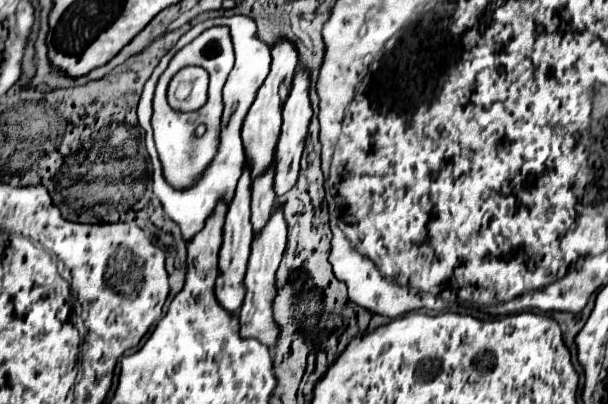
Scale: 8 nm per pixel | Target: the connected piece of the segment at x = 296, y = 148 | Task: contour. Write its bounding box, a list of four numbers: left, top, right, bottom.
[275,68,313,196]

